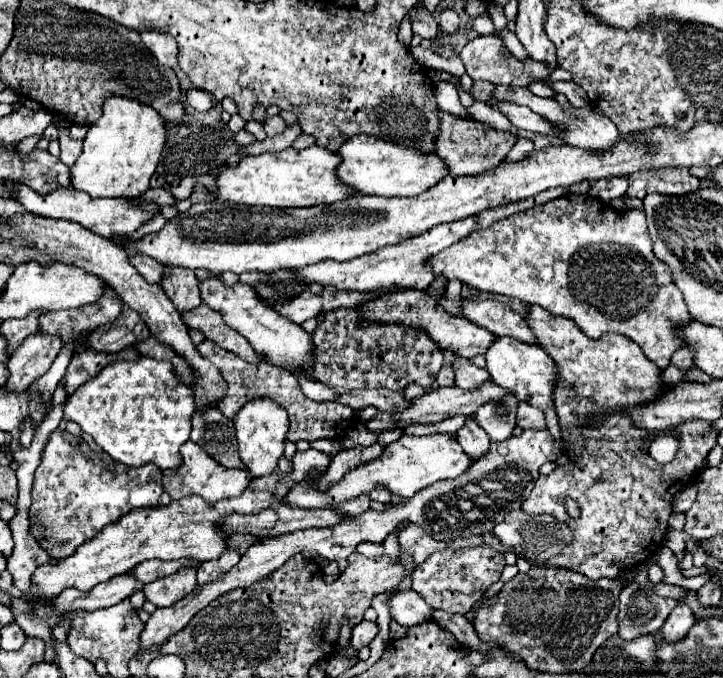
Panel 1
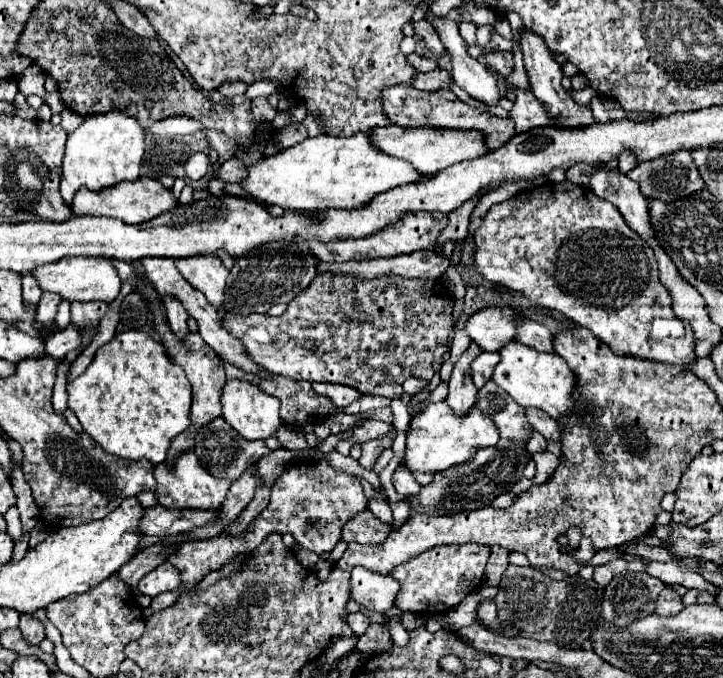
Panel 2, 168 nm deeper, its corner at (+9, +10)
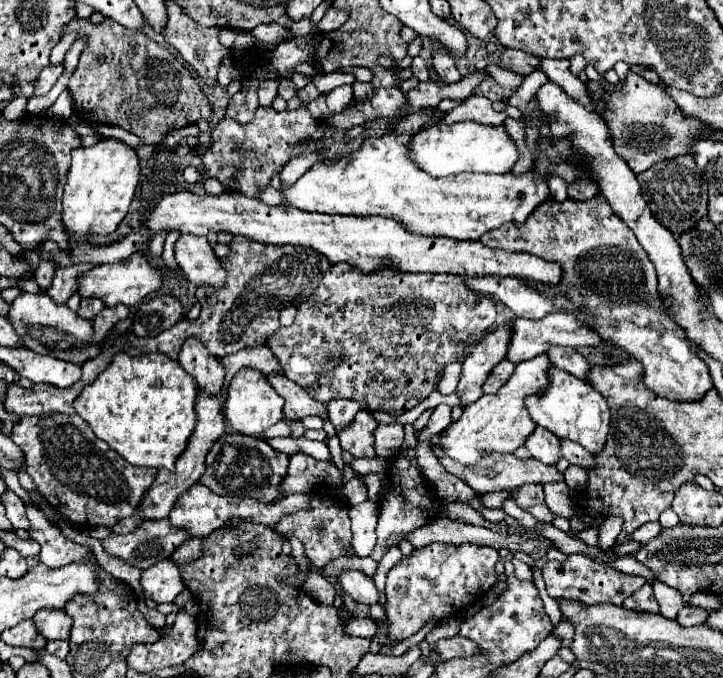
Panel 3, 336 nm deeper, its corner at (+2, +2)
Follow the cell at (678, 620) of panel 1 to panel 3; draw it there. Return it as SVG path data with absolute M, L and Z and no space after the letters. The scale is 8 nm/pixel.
M659 580L653 582L653 588L655 588L655 598L659 602L659 608L661 608L661 616L665 616L669 620L675 620L679 610L683 608L683 596L681 596L681 592L673 590L671 586L665 586Z

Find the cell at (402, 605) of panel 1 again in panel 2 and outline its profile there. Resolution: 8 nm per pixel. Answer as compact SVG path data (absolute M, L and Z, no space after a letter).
M362 566L352 570L350 578L350 596L366 610L386 612L394 608L394 598L400 590L400 584L392 576L370 572Z

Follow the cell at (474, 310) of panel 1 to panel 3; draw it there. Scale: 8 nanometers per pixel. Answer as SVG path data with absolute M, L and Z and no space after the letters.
M551 346L547 352L549 362L553 362L557 368L585 380L585 374L589 370L589 362L573 348L565 348L565 346Z

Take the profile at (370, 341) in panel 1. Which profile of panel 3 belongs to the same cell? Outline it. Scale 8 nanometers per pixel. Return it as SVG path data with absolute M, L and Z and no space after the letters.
M333 266L329 270L329 274L325 274L325 278L321 280L321 286L301 306L297 306L299 314L297 314L295 322L289 328L279 328L277 332L273 332L273 338L269 338L265 344L277 356L277 360L283 368L283 374L289 380L293 380L295 384L299 384L303 390L307 390L309 396L319 402L329 402L331 398L351 398L351 400L357 400L361 404L361 408L369 410L369 412L385 410L395 416L403 414L405 410L423 402L433 392L437 372L443 366L447 366L455 360L461 360L465 356L465 350L471 344L477 344L481 340L481 336L495 324L495 302L489 296L469 290L461 276L411 274L411 272L395 272L395 270L381 270L381 274L357 274L357 270L349 270L349 268L353 268L353 266Z

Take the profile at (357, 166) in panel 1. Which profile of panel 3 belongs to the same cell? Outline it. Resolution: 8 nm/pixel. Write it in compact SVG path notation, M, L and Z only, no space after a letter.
M477 122L433 124L419 134L413 134L409 144L409 158L431 176L453 176L461 172L507 174L517 162L517 148L503 126L483 126Z

